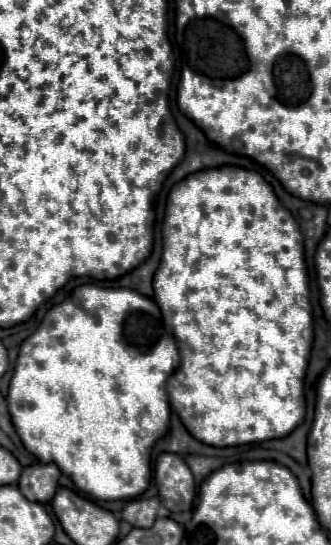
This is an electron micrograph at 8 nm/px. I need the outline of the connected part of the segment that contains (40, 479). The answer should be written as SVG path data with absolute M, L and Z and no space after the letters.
M33 464L23 470L17 486L23 492L23 496L27 496L27 500L49 504L57 490L57 480L59 468L55 464Z

